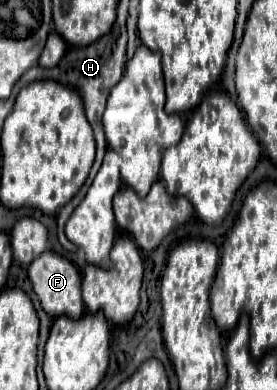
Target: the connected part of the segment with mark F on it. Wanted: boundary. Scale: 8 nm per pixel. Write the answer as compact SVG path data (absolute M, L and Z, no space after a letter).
M46 250L42 256L38 256L38 260L34 260L28 266L28 278L48 316L80 318L84 314L84 302L82 302L82 292L80 292L82 276L80 276L78 268L64 256L52 252L52 250Z

